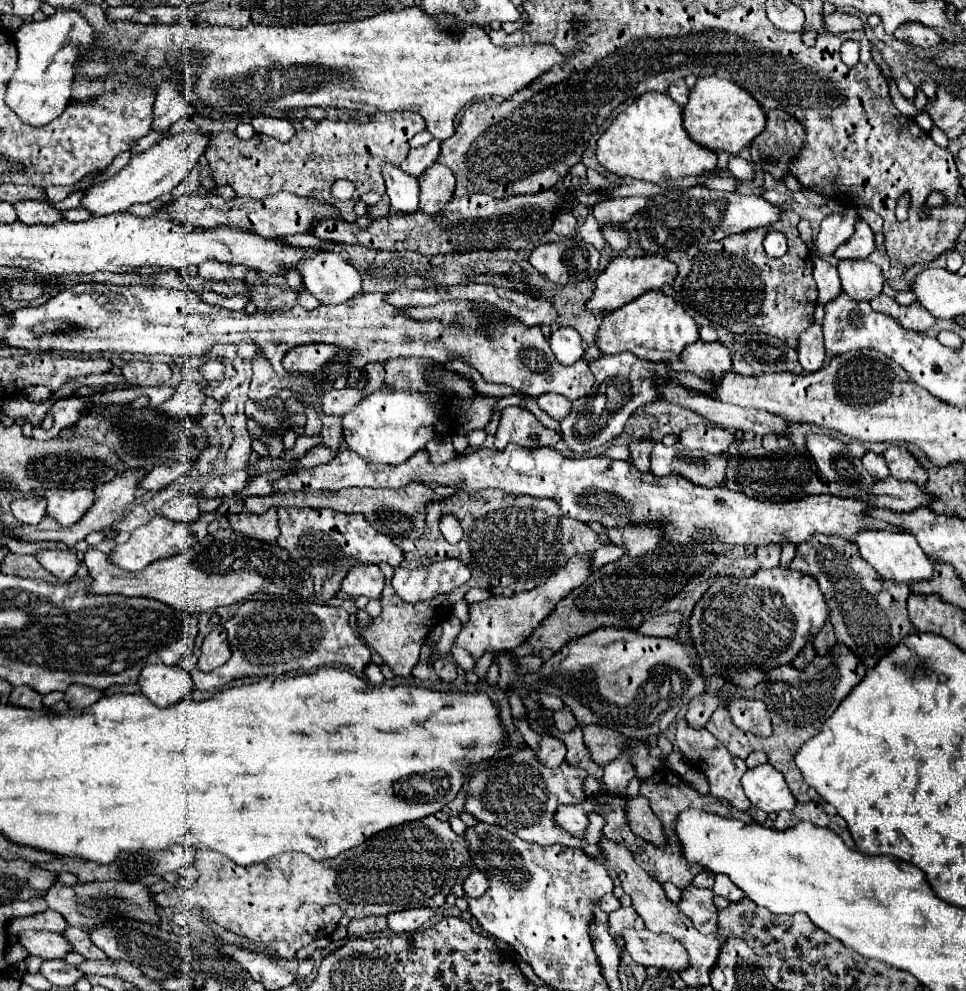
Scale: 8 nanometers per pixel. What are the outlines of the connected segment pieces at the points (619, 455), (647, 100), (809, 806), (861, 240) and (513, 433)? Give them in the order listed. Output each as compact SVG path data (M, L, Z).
M625 445L610 446L605 456L614 460L625 460L631 462L630 451Z
M644 93L628 105L598 139L596 157L604 169L618 177L650 183L702 175L704 171L712 171L718 163L716 151L706 149L688 137L682 125L682 107L666 93Z
M836 641L834 647L828 651L828 655L824 655L824 657L816 655L814 661L810 665L806 665L802 671L794 669L792 665L774 667L772 671L768 671L768 679L764 679L764 683L760 683L760 687L752 687L748 691L740 691L740 687L732 687L732 683L724 685L724 689L730 691L732 695L740 695L740 697L748 697L748 699L762 699L768 705L768 711L772 715L774 733L768 739L756 737L756 741L722 741L722 745L734 757L740 757L740 759L746 759L752 751L764 751L768 755L768 763L784 775L792 795L796 797L796 809L780 811L778 819L774 821L776 829L780 829L780 823L784 825L784 821L794 821L794 819L810 821L810 823L822 825L822 827L834 827L834 823L838 823L838 835L846 837L844 821L838 815L836 817L826 815L822 811L820 803L816 803L808 797L808 785L802 779L802 773L794 763L794 755L804 741L808 741L810 737L814 737L820 731L824 721L836 711L836 707L848 695L848 691L852 691L852 687L856 683L860 683L864 673L866 673L866 669L860 663L860 659L856 659L856 655L852 651L848 651L848 647L844 647L842 643Z
M860 219L856 223L854 235L838 247L834 257L836 259L866 259L872 251L874 251L874 233L868 227L868 223Z
M506 407L496 433L496 449L504 451L508 443L522 447L550 447L560 441L560 435L544 425L524 407Z

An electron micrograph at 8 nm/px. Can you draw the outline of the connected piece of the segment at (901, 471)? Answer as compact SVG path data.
M892 445L886 453L884 459L890 467L890 475L900 479L900 481L914 481L914 483L926 483L928 473L926 469L916 461L916 457L906 449L906 447L896 447Z

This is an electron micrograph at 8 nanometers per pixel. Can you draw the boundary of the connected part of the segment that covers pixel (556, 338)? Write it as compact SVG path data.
M572 327L554 329L552 337L550 337L550 349L552 349L556 361L564 363L564 365L576 363L584 353L582 339Z

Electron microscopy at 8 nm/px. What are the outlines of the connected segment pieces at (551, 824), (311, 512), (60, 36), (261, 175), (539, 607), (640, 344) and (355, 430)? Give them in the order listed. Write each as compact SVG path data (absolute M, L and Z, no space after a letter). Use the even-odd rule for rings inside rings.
M518 749L514 757L502 759L496 765L486 763L468 783L468 801L466 811L472 813L478 821L500 825L512 831L516 837L538 843L538 845L566 845L566 847L584 847L588 843L598 843L604 827L602 815L590 815L588 829L584 839L576 839L568 831L556 825L554 813L558 805L572 805L584 801L582 783L588 773L580 767L562 763L556 769L544 767L532 753L532 749Z
M278 509L278 545L284 547L292 559L308 569L314 577L314 589L320 601L328 601L340 589L342 579L354 565L360 563L390 563L398 567L404 551L384 533L378 533L364 515L346 515L332 509ZM326 545L326 547L324 547Z
M56 9L56 13L46 21L26 23L14 33L18 67L8 83L6 105L20 117L22 123L32 127L48 125L68 107L74 67L78 63L76 57L84 53L92 41L92 27L84 21L84 17L68 13L65 9Z
M410 111L376 113L370 115L370 121L362 125L320 121L314 131L300 131L290 143L278 143L276 139L260 133L256 133L250 141L240 141L234 131L224 129L220 133L212 133L204 157L214 173L214 191L226 183L234 187L236 195L250 195L256 199L274 195L278 191L288 191L333 205L344 221L353 223L357 219L354 206L362 193L386 193L380 167L384 163L398 167L410 151L410 139L424 129L424 119ZM338 179L348 179L356 185L354 197L346 202L336 200L331 195L332 183Z
M574 555L560 571L556 571L544 585L534 587L532 591L516 593L512 597L490 597L482 603L470 605L470 621L462 625L462 631L456 639L456 645L464 647L468 653L472 653L474 659L480 659L486 651L512 651L518 645L522 645L532 631L548 617L556 603L566 597L570 591L580 587L584 579L592 573L592 557L590 555Z
M648 291L604 317L596 345L606 355L630 351L646 361L670 361L672 357L678 357L686 345L692 345L698 339L698 325L680 303L660 291Z
M398 357L384 363L386 367L386 387L396 387L394 391L376 391L362 399L348 415L344 415L342 429L344 429L344 443L348 449L356 451L360 457L372 463L390 463L398 465L408 461L416 451L424 449L424 445L432 439L446 436L451 427L455 432L456 419L447 413L447 418L442 419L440 413L446 408L444 393L432 383L432 379L426 375L428 367L438 365L432 359L422 357ZM416 387L424 387L424 393L420 393ZM428 395L432 395L440 405L434 401L428 401Z

